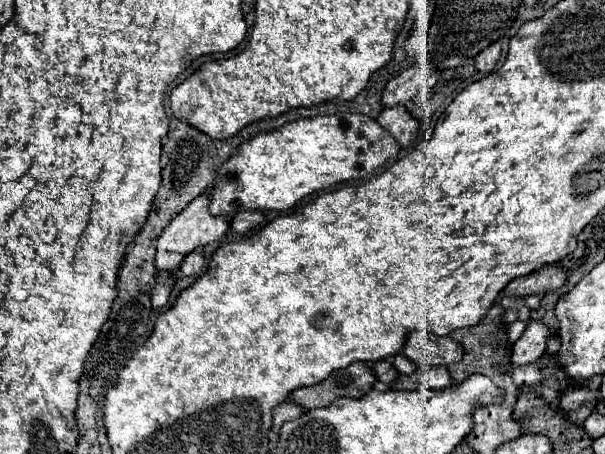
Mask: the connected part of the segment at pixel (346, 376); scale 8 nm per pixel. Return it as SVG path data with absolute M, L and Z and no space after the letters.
M355 362L353 366L333 372L325 382L317 384L317 386L307 386L307 388L295 390L291 394L291 400L295 404L301 404L307 410L323 408L343 396L361 398L373 388L375 382L377 382L375 372L365 362Z

